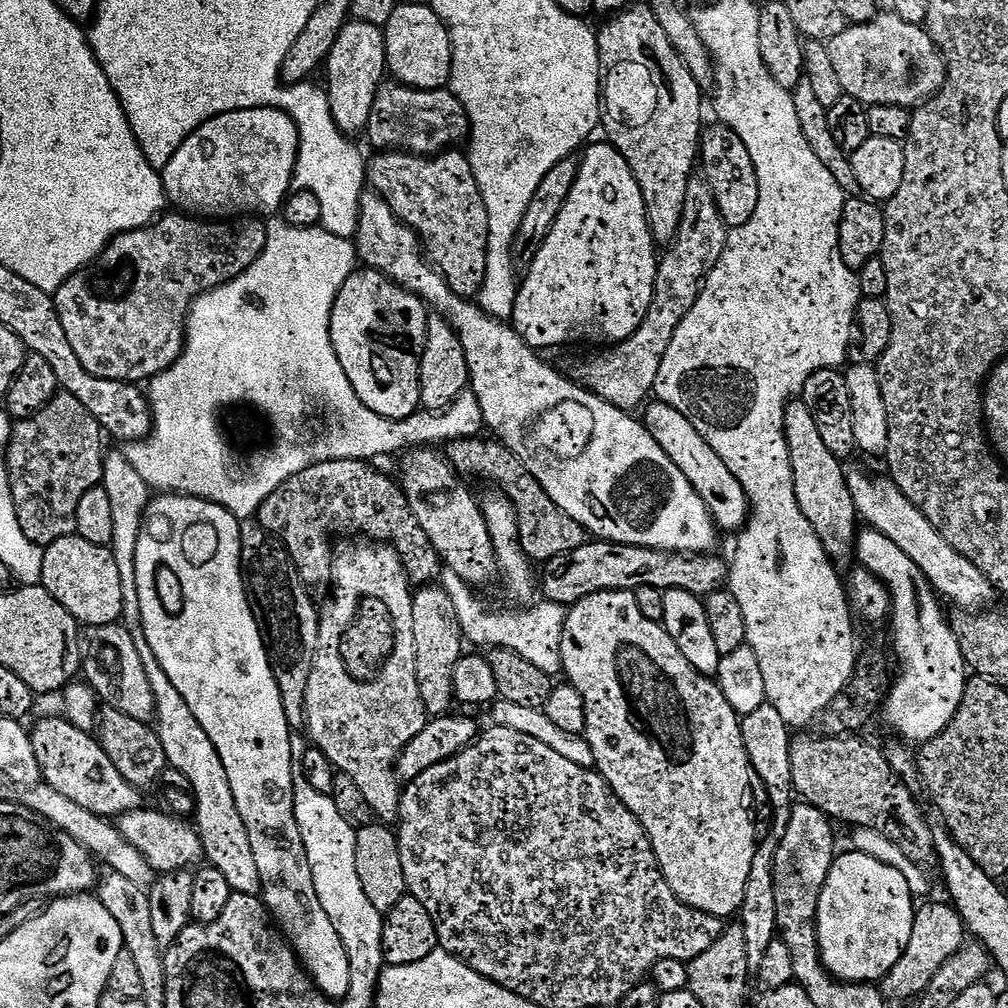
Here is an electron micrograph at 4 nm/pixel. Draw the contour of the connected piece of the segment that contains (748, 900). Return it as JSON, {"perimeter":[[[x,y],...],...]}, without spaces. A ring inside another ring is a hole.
{"perimeter":[[[765,702],[746,714],[740,722],[742,742],[746,746],[748,760],[752,763],[755,779],[764,783],[764,792],[772,803],[772,812],[776,821],[768,832],[768,837],[761,839],[756,846],[754,862],[750,862],[750,878],[746,878],[746,894],[742,898],[742,906],[738,913],[738,922],[742,930],[746,930],[746,958],[748,971],[755,974],[758,966],[762,966],[762,958],[770,946],[770,942],[778,939],[776,923],[778,922],[778,905],[774,902],[774,858],[782,838],[786,834],[786,822],[790,822],[794,789],[790,770],[790,746],[793,733],[786,722],[782,722],[782,714],[774,710],[774,706]]]}

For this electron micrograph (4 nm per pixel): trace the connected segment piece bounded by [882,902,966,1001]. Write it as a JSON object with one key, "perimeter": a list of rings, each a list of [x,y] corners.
{"perimeter":[[[921,903],[916,910],[914,930],[910,930],[910,942],[888,971],[882,981],[882,991],[889,1001],[912,1000],[915,1001],[930,986],[930,978],[942,970],[942,966],[951,956],[957,956],[966,943],[966,929],[962,918],[952,907],[951,903],[924,904]]]}

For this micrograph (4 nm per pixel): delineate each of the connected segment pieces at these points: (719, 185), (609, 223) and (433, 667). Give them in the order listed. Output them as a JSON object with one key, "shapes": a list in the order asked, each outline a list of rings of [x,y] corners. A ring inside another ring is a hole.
{"shapes":[[[[719,122],[713,125],[712,129],[709,127],[703,133],[698,160],[702,165],[703,179],[707,180],[716,196],[716,205],[722,218],[729,229],[734,229],[754,218],[754,209],[758,207],[758,174],[754,170],[754,162],[750,162],[750,150],[746,150],[746,142],[742,142],[732,128]]],[[[592,142],[583,149],[579,157],[580,169],[578,170],[578,182],[574,182],[574,190],[570,190],[570,198],[566,198],[566,206],[562,206],[562,214],[558,214],[558,222],[546,234],[546,242],[542,242],[542,250],[534,258],[532,264],[527,265],[525,274],[519,281],[516,289],[516,305],[511,323],[516,329],[516,333],[526,341],[526,343],[537,350],[544,348],[556,348],[559,344],[572,344],[575,340],[604,340],[608,342],[619,342],[630,338],[642,326],[646,314],[652,305],[654,298],[654,286],[656,285],[656,266],[658,263],[658,245],[650,234],[650,226],[646,218],[646,206],[642,202],[642,190],[638,190],[638,182],[622,154],[610,143]]],[[[442,586],[417,587],[412,597],[412,609],[414,610],[414,662],[418,686],[422,694],[422,706],[426,706],[429,717],[447,716],[456,704],[454,666],[458,666],[461,656],[466,652],[462,626],[458,626],[458,614],[454,610],[454,602]]]]}

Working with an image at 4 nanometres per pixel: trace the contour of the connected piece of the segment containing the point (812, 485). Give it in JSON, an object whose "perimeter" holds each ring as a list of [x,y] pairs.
{"perimeter":[[[797,398],[789,403],[784,429],[794,470],[794,494],[798,498],[798,506],[802,506],[806,522],[814,526],[814,534],[818,534],[826,554],[837,569],[851,569],[856,560],[858,517],[854,498],[850,498],[845,465],[834,454],[830,454],[830,449],[826,447],[822,434],[818,434],[818,426],[803,399]]]}

